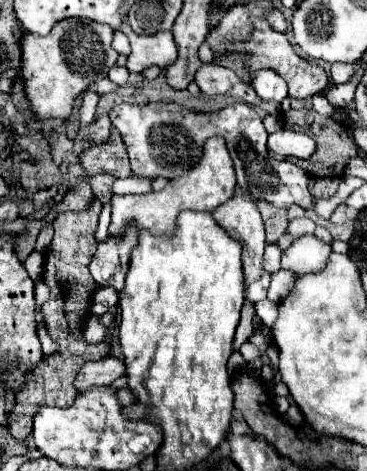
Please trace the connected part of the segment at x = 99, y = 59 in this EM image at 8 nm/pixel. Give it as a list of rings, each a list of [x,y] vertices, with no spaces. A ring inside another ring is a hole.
[[[64,19],[64,21],[56,23],[46,37],[32,35],[32,33],[26,33],[22,37],[22,79],[24,79],[24,93],[28,97],[32,113],[40,121],[62,119],[64,123],[68,123],[68,119],[72,117],[74,101],[78,99],[78,95],[86,87],[90,87],[92,83],[104,79],[108,75],[108,69],[116,63],[118,53],[110,47],[112,35],[114,35],[114,31],[108,25],[102,25],[102,23],[96,23],[96,21],[86,21],[86,19]]]

